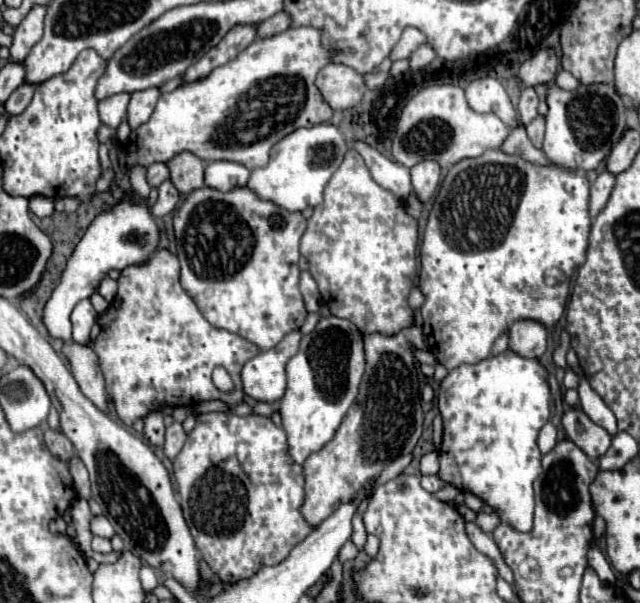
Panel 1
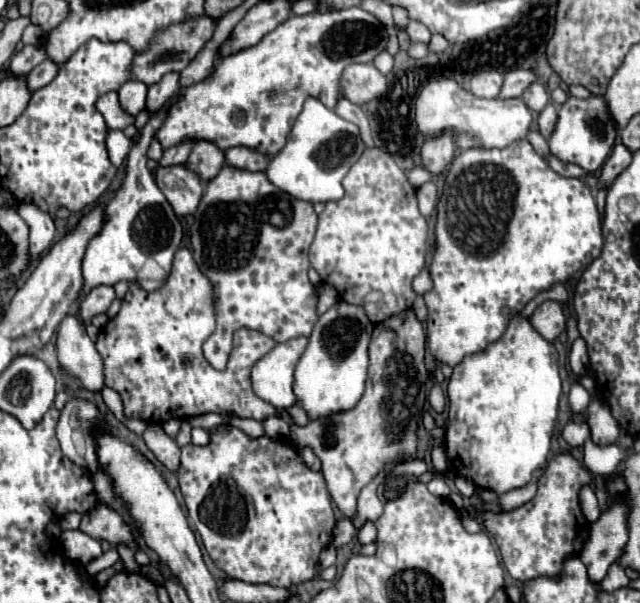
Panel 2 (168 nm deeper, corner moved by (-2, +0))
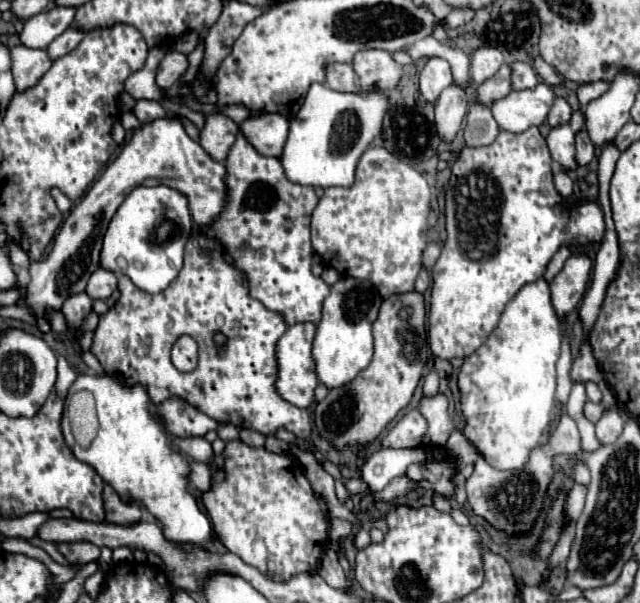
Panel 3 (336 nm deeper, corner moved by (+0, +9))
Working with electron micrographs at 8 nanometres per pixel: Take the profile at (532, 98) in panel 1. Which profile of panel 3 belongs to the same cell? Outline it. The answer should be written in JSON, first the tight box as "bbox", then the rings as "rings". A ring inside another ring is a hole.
{"bbox":[511,61,537,89],"rings":[[[513,61],[511,63],[511,89],[529,89],[537,85],[537,75],[529,63]]]}

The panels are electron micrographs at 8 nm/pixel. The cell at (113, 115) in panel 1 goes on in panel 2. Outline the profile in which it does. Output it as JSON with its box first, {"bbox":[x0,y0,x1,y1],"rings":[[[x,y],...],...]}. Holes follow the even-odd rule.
{"bbox":[117,80,147,116],"rings":[[[129,80],[129,82],[125,82],[125,86],[121,86],[121,90],[119,90],[117,94],[119,94],[121,108],[123,108],[127,114],[137,116],[137,114],[139,114],[139,112],[145,108],[147,86],[145,86],[143,82]]]}

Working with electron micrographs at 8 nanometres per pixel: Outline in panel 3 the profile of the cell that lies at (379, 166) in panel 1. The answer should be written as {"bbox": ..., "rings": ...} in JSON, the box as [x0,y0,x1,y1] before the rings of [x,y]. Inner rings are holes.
{"bbox":[325,63,357,91],"rings":[[[329,63],[325,65],[325,83],[335,91],[357,91],[355,71],[347,63]]]}

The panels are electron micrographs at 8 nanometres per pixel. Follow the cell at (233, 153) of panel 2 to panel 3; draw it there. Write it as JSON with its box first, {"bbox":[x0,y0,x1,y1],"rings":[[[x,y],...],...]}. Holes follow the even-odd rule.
{"bbox":[241,113,289,157],"rings":[[[261,113],[241,123],[241,129],[261,155],[281,157],[289,135],[289,119],[281,113]]]}

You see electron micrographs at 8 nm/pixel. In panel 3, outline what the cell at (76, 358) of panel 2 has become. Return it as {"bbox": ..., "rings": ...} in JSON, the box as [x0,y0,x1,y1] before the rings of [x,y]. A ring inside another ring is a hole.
{"bbox":[63,293,93,329],"rings":[[[77,293],[77,295],[71,295],[65,303],[63,303],[63,313],[67,317],[67,323],[75,329],[83,323],[85,315],[91,311],[91,305],[93,305],[93,299],[87,297],[87,293]]]}

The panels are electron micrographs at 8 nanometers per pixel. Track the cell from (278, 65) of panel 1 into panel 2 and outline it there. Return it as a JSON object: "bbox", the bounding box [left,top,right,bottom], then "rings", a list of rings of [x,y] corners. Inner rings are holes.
{"bbox":[155,6,385,156],"rings":[[[357,6],[325,14],[289,16],[281,26],[263,36],[259,44],[215,62],[211,74],[199,84],[179,88],[155,138],[163,150],[185,140],[205,140],[217,142],[221,150],[245,146],[259,154],[275,156],[283,148],[303,102],[313,96],[333,110],[339,98],[343,68],[355,62],[373,62],[385,46],[385,28]]]}

